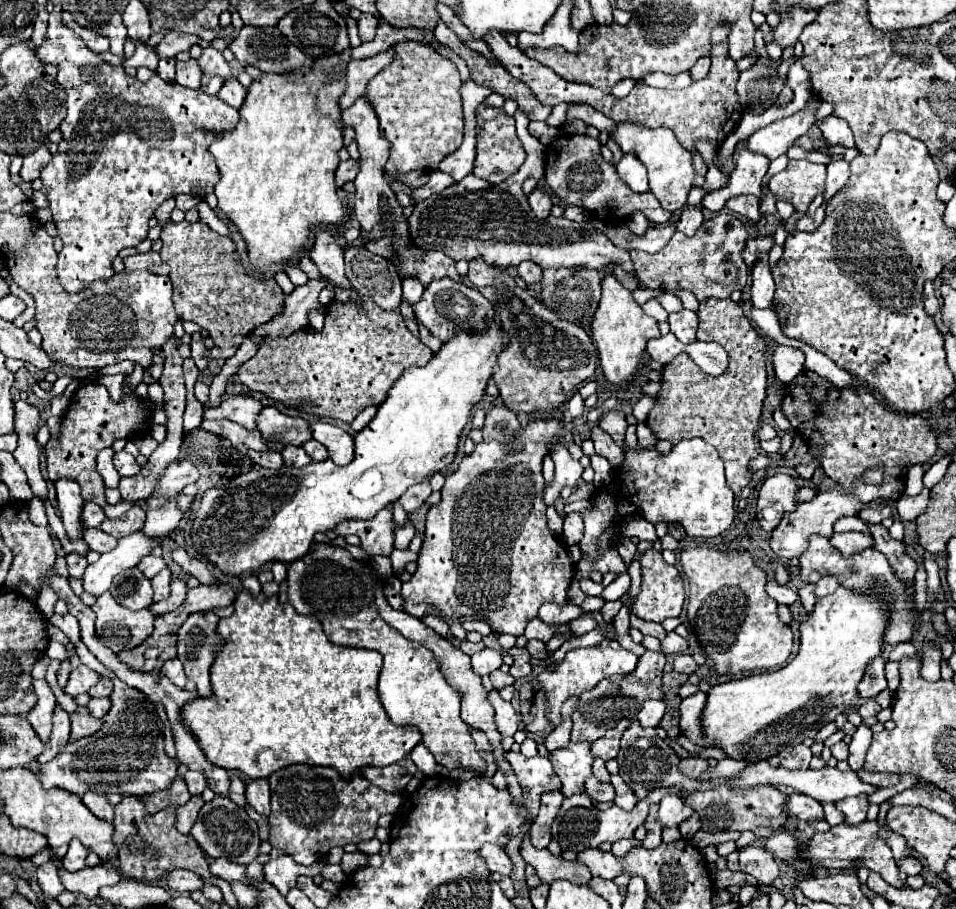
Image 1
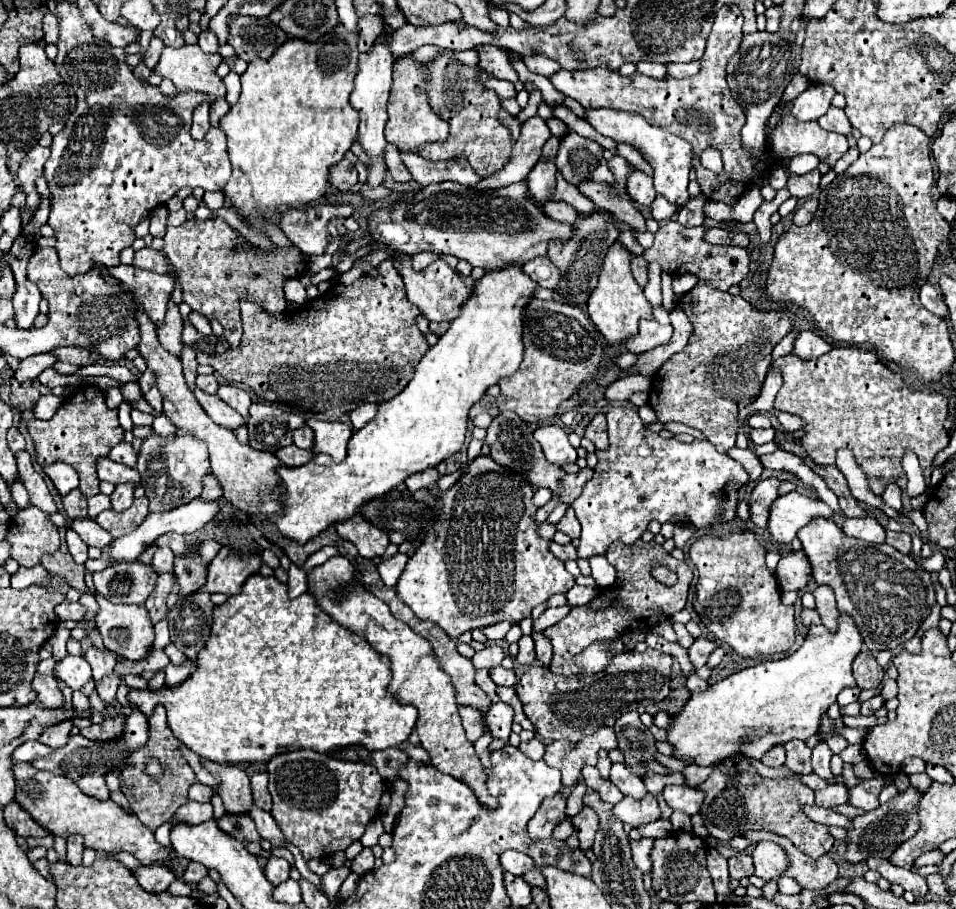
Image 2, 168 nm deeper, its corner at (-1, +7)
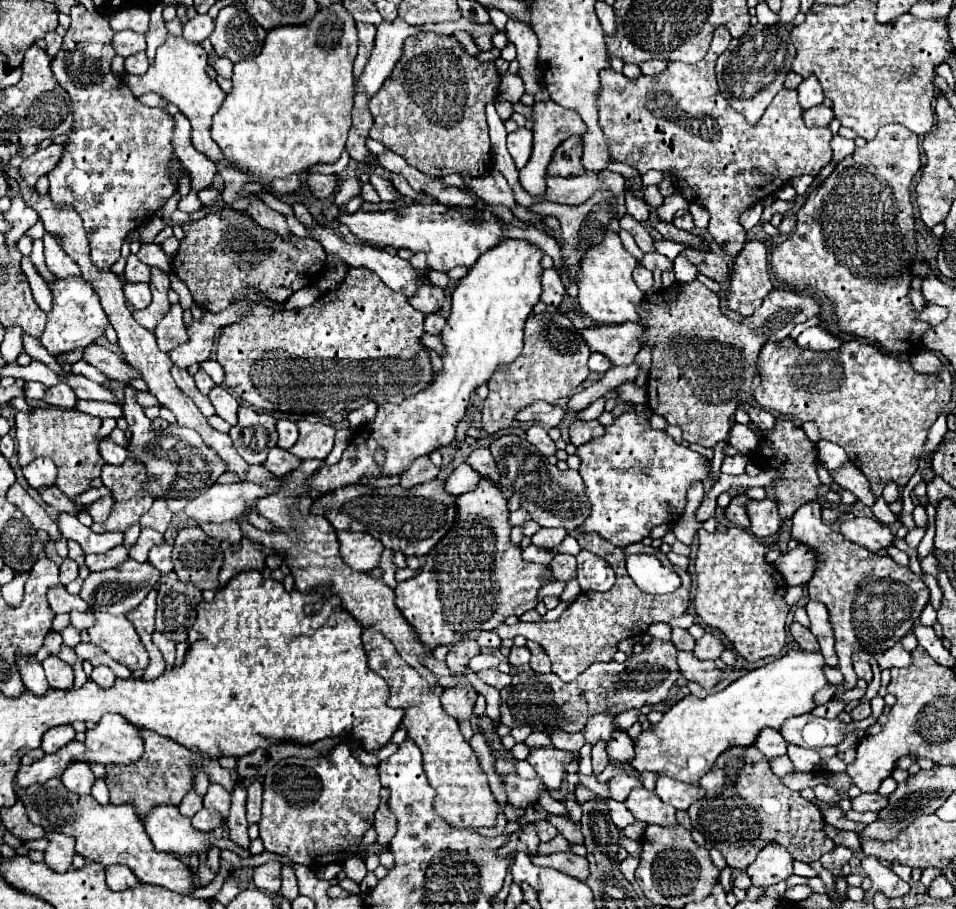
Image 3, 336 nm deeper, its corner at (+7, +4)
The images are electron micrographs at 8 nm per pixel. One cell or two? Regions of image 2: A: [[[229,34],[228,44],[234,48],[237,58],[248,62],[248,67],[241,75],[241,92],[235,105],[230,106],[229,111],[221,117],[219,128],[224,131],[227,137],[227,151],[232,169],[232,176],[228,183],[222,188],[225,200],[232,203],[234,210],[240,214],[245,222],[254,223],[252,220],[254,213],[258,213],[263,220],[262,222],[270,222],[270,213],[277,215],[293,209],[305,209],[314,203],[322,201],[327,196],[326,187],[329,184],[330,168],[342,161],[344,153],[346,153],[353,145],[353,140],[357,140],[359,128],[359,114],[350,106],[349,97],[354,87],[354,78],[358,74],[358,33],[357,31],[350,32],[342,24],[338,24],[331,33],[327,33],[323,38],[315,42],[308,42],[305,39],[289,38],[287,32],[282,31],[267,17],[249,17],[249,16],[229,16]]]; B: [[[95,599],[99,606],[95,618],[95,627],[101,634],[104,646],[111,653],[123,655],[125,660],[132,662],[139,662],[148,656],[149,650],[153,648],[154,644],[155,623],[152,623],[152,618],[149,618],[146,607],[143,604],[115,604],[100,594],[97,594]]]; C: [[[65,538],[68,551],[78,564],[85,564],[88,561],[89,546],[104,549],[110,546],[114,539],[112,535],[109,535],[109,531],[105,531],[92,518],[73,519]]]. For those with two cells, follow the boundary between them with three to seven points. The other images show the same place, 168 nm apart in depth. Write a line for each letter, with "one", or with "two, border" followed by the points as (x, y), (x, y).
A: two, border (289, 39), (265, 60), (254, 58), (248, 62)
B: one
C: two, border (68, 528), (79, 537), (89, 545)

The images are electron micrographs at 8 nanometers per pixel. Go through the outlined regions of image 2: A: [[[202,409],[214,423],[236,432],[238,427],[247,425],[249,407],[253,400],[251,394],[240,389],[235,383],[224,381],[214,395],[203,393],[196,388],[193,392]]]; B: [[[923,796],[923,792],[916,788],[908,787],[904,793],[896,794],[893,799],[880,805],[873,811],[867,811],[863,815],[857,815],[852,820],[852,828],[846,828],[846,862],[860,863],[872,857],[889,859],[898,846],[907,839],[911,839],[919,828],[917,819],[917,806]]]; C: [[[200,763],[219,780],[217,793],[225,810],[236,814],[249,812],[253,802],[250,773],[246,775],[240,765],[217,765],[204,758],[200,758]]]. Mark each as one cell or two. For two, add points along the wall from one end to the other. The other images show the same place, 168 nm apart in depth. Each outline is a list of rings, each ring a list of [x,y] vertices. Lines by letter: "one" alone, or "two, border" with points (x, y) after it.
A: two, border (214, 394), (230, 406), (246, 420)
B: one
C: one

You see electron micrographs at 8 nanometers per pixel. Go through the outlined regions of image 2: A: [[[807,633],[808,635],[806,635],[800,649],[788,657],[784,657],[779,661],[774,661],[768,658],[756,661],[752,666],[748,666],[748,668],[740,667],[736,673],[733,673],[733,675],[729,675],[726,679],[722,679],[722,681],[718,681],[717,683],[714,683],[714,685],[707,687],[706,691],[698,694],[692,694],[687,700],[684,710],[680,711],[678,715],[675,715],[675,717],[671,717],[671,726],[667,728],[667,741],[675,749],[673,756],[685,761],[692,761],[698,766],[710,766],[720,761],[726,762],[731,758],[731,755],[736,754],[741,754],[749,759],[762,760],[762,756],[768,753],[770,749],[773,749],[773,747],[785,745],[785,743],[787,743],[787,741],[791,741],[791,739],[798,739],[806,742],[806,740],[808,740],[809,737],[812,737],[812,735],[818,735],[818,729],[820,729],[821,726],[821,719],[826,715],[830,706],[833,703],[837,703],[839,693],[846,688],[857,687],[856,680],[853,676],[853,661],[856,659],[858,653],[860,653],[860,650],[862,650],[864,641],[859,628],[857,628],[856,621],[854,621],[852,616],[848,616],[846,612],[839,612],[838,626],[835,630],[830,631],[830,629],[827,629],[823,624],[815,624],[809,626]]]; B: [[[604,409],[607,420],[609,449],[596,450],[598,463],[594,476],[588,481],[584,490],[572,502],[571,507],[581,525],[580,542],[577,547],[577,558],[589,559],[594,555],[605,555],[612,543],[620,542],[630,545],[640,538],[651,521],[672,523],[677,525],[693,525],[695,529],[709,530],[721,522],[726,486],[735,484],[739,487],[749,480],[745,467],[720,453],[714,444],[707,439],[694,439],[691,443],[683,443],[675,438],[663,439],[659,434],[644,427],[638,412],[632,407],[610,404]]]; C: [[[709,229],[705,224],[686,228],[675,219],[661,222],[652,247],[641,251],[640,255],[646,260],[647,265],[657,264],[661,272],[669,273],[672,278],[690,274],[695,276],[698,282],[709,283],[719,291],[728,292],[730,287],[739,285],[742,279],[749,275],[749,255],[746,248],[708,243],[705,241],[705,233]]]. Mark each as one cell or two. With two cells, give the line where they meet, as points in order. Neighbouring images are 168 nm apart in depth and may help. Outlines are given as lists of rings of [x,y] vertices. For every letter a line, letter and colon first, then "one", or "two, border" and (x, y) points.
A: one
B: one
C: one

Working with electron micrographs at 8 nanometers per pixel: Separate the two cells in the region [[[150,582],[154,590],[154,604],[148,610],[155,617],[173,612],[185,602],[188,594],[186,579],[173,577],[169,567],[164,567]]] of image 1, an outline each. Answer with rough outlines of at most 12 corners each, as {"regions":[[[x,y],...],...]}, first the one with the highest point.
{"regions":[[[164,567],[150,580],[154,603],[169,598],[172,571]],[[173,577],[171,594],[148,608],[155,617],[173,612],[185,602],[186,579]]]}

